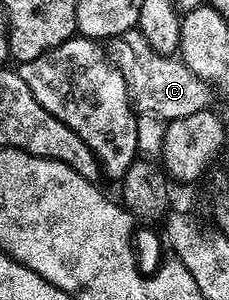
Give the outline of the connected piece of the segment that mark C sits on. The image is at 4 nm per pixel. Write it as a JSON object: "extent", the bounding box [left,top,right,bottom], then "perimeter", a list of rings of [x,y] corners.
{"extent":[106,28,213,120],"perimeter":[[[133,28],[114,36],[107,43],[106,49],[113,66],[118,72],[122,72],[128,97],[141,115],[171,120],[191,116],[194,112],[202,112],[213,105],[213,87],[199,78],[179,57],[154,52],[154,48],[150,48],[150,44],[146,44],[146,40],[140,35],[139,29]]]}

